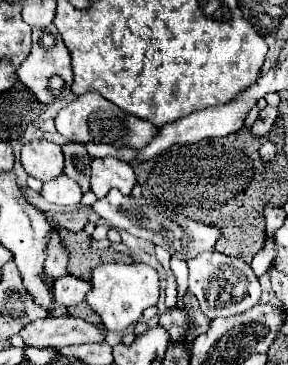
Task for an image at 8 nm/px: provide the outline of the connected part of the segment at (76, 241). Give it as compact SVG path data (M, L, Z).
M59 229L63 243L67 243L67 251L71 251L71 263L69 263L69 273L75 277L81 277L85 281L91 279L91 271L103 263L105 253L111 249L93 249L91 247L91 237L85 233L71 233Z

